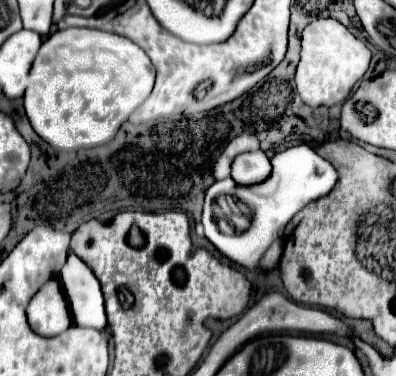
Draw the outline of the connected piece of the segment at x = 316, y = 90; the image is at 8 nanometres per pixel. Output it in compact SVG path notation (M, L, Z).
M316 16L302 32L302 52L296 68L296 88L302 102L312 108L342 102L368 70L370 58L372 54L366 44L360 42L344 24L334 18Z

